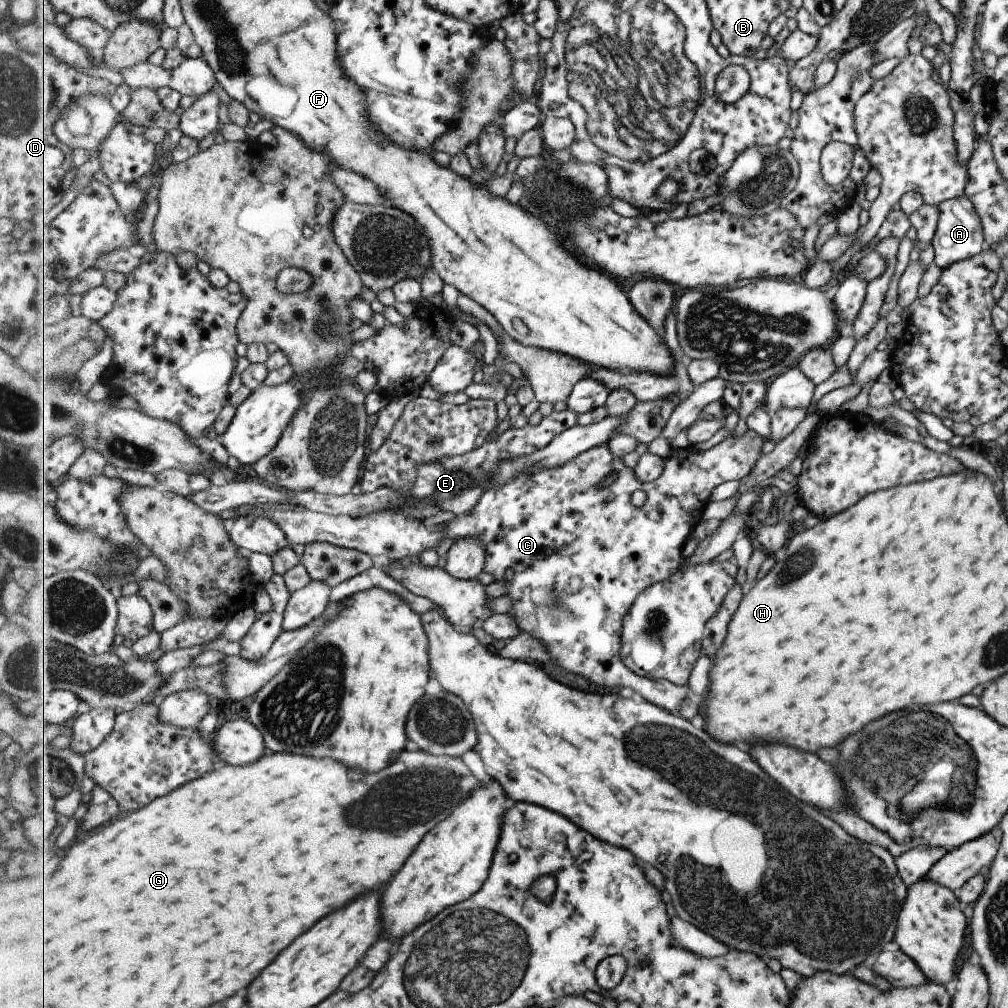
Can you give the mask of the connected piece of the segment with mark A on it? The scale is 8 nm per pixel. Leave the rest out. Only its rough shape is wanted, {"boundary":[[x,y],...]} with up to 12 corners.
{"boundary":[[964,195],[937,205],[930,242],[943,270],[986,247]]}

